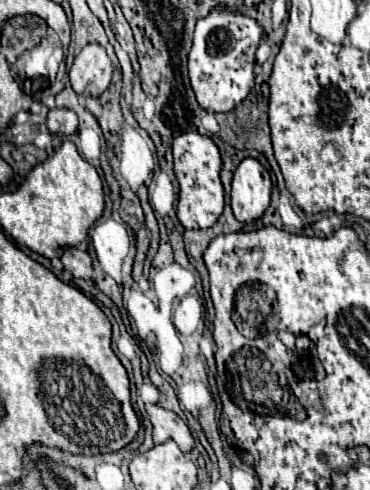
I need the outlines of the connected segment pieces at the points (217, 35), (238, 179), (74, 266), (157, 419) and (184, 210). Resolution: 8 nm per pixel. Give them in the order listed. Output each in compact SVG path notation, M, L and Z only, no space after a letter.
M211 12L195 26L189 52L189 80L203 110L229 112L243 102L255 85L255 50L261 42L261 26L245 16Z
M245 158L237 166L231 182L231 208L237 220L253 222L269 206L271 176L255 158Z
M81 246L65 248L63 254L61 254L61 262L63 262L65 270L67 270L73 278L85 278L85 280L89 280L89 278L93 276L91 256L89 256L87 250L83 250Z
M145 404L145 410L153 424L153 442L155 444L161 444L171 438L177 442L177 446L183 452L189 452L193 448L193 436L191 436L189 426L175 412L169 412L157 404Z
M187 132L173 140L173 158L175 158L175 176L179 182L179 204L177 218L185 228L209 228L217 222L223 212L224 188L219 180L221 156L219 148L209 136L199 132Z

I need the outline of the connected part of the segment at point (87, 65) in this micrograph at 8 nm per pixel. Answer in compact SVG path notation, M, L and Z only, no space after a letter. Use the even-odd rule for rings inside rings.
M87 44L69 70L69 80L75 94L99 98L111 82L111 60L99 44Z

